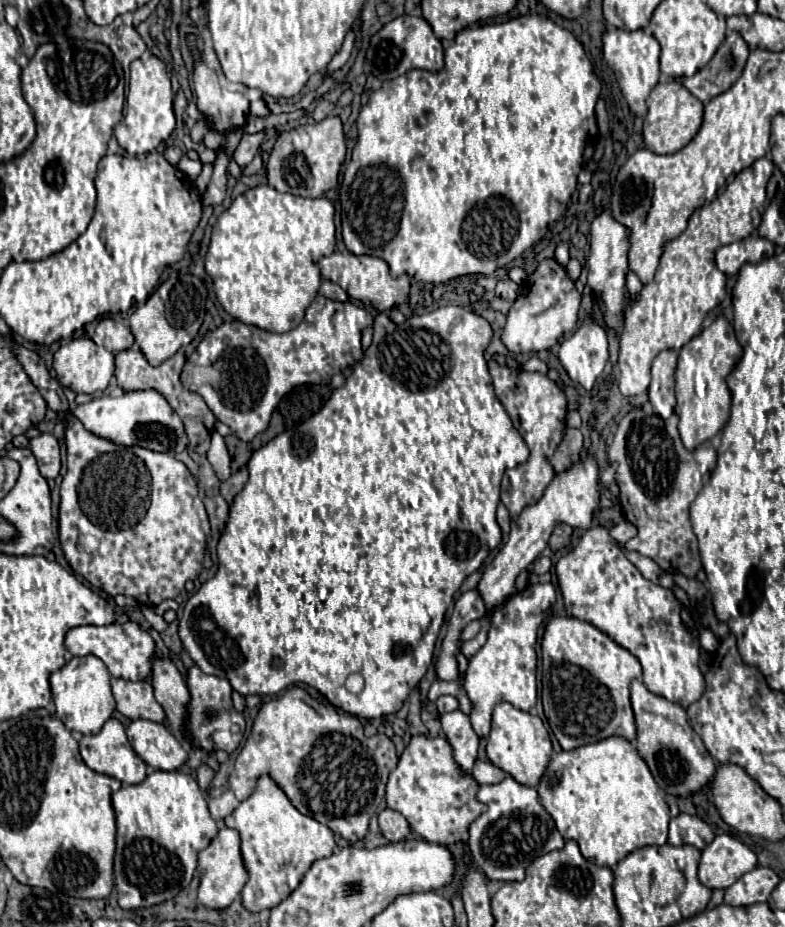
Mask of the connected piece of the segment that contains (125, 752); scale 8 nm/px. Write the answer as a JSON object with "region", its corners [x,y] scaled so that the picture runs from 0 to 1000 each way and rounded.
{"region":[[[146,775],[136,777],[126,792],[106,794],[106,796],[101,798],[101,805],[103,805],[103,816],[106,816],[108,824],[111,824],[116,831],[121,831],[121,833],[144,837],[144,839],[149,839],[149,841],[157,844],[157,846],[177,846],[177,844],[182,844],[185,837],[187,837],[187,824],[167,809],[167,803],[162,800],[162,794],[159,794],[159,785],[157,785],[157,781],[154,781],[152,777],[146,777]]]}

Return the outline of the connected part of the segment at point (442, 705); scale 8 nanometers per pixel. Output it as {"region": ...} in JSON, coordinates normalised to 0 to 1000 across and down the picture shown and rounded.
{"region":[[[559,751],[554,755],[554,762],[557,762],[559,770],[567,770],[569,766],[580,766],[582,764],[582,755],[577,751]]]}

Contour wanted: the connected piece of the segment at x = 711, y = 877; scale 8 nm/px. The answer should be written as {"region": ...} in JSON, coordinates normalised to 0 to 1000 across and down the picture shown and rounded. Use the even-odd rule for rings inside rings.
{"region":[[[929,900],[911,902],[893,919],[890,949],[901,958],[929,958],[949,941],[964,934],[964,923],[939,904]]]}

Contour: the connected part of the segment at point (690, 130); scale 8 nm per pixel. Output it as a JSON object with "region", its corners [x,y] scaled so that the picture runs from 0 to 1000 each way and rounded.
{"region":[[[855,86],[837,91],[824,106],[824,125],[819,134],[822,157],[834,166],[860,166],[873,160],[888,145],[896,129],[896,110],[890,110],[873,93]]]}

